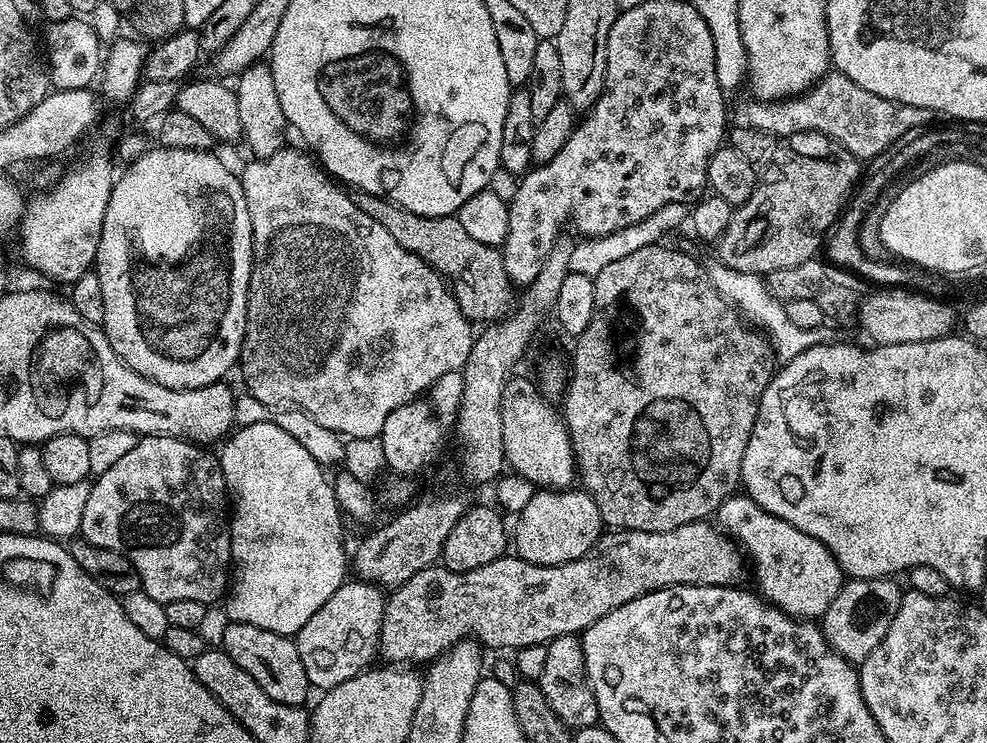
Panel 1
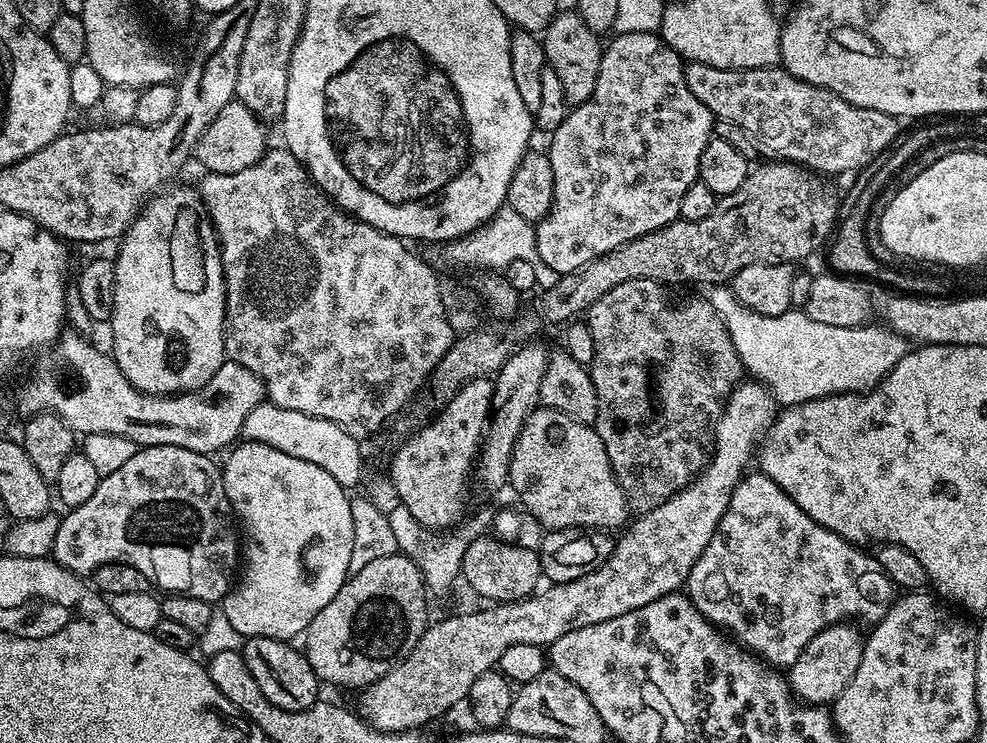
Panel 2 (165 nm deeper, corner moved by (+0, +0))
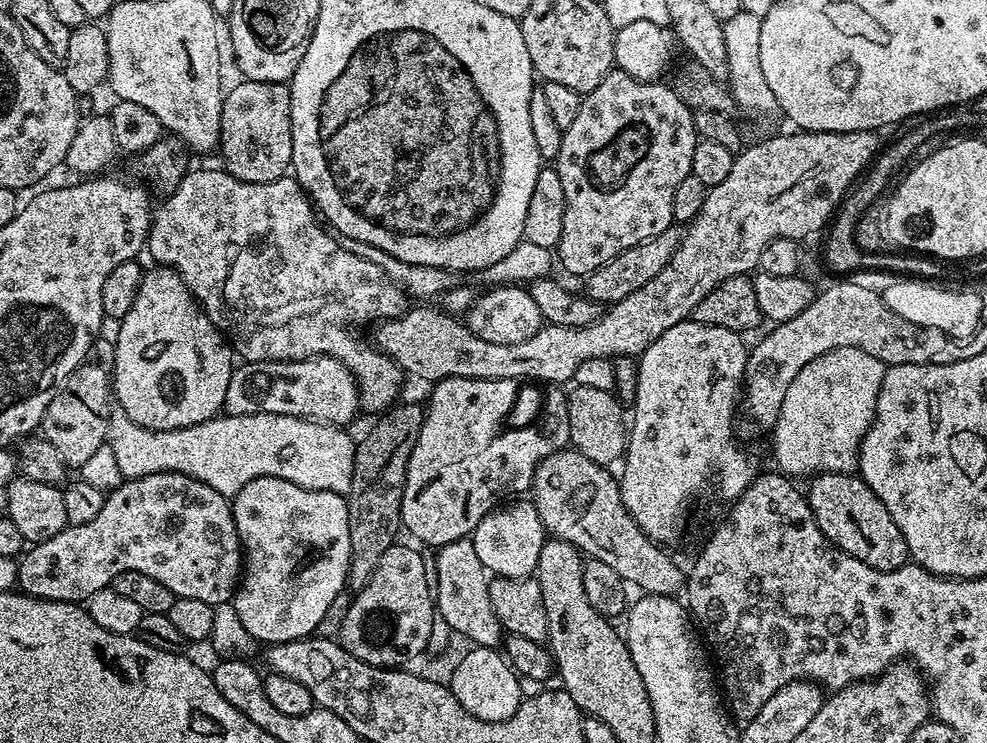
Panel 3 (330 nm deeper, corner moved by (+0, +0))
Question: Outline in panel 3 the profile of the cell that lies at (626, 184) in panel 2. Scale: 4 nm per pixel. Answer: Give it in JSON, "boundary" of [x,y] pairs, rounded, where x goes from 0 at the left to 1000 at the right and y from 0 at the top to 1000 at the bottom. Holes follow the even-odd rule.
{"boundary":[[[621,94],[602,116],[602,121],[591,125],[586,155],[582,157],[582,166],[571,174],[569,180],[569,197],[565,202],[561,225],[565,240],[569,240],[569,257],[573,260],[573,288],[569,293],[569,320],[565,320],[561,335],[562,349],[580,371],[595,374],[599,366],[606,363],[618,347],[630,342],[638,331],[646,331],[646,326],[655,326],[655,320],[663,320],[671,315],[675,308],[682,306],[681,279],[683,277],[683,256],[691,245],[691,240],[701,236],[701,219],[703,218],[703,197],[706,191],[705,171],[703,170],[703,151],[692,140],[690,132],[684,127],[676,112],[662,110],[659,108],[647,108],[629,94]]]}

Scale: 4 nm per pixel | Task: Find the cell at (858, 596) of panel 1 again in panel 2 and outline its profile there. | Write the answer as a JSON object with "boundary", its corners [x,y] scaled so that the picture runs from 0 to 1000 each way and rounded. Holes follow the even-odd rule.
{"boundary":[[[863,837],[842,840],[821,859],[819,868],[812,875],[811,884],[796,904],[796,914],[802,922],[803,933],[812,943],[839,950],[851,938],[853,929],[857,929],[861,913],[865,913],[865,902],[869,902],[869,891],[873,891],[876,857],[873,851],[871,856],[867,845],[870,844]]]}

